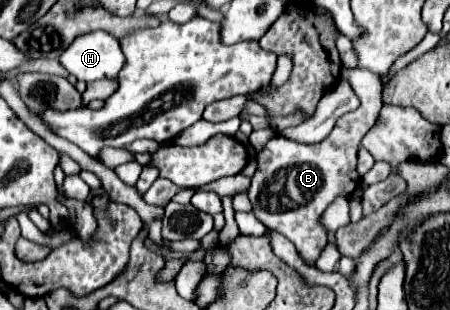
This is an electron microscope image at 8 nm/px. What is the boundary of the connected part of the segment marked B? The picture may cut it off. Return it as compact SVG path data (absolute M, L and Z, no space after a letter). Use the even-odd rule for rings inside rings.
M360 105L356 111L344 113L336 121L332 133L316 145L302 145L284 137L274 137L266 149L258 153L258 169L248 191L254 215L270 231L288 237L310 265L314 265L318 253L328 241L328 231L320 223L322 213L338 195L350 197L360 183L360 175L356 171L356 155L362 137L376 123L376 119L378 111L370 109L370 105Z

